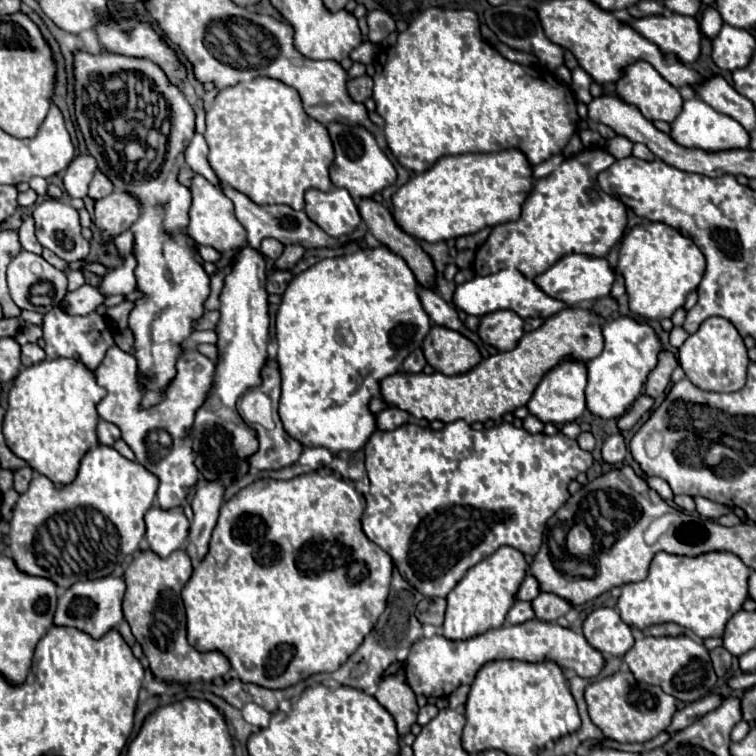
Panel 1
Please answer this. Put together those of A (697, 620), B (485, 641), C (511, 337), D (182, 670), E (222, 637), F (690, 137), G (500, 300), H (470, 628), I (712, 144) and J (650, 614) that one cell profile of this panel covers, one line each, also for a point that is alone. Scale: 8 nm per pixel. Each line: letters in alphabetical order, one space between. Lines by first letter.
A J
B
C
D
E
F I
G
H

